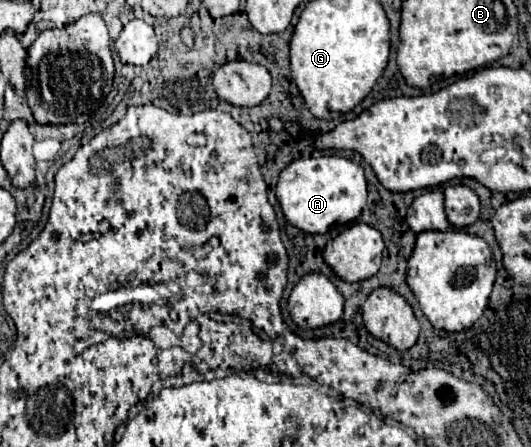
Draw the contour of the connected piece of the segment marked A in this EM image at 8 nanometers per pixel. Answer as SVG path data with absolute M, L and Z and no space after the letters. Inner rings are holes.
M309 156L293 160L279 174L275 192L285 218L307 234L325 234L331 224L353 222L367 204L363 168L341 156Z

